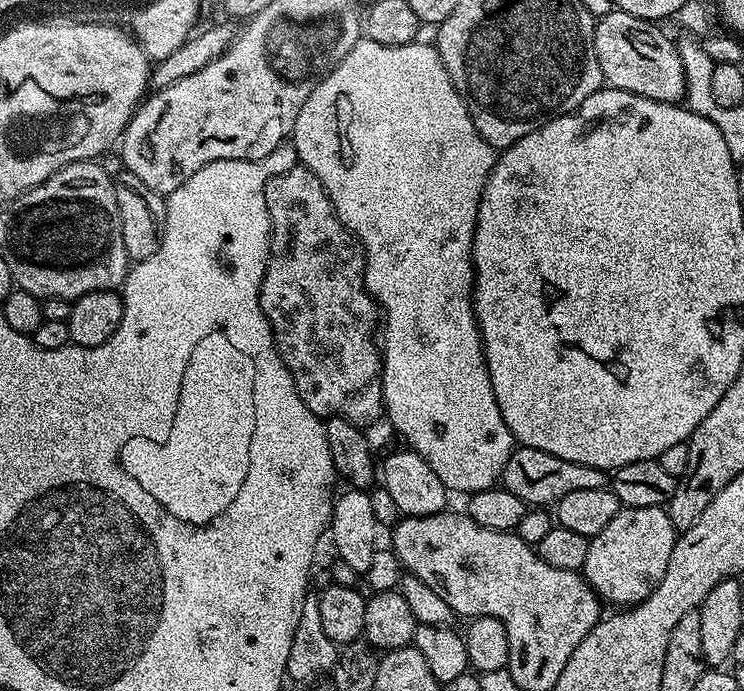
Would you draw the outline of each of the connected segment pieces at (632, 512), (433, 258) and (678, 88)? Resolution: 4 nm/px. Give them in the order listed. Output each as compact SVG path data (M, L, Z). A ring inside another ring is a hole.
M621 507L619 514L602 530L602 534L591 537L586 550L586 562L582 575L588 585L596 592L601 601L608 600L612 606L635 606L640 604L662 582L662 574L666 574L666 562L670 562L670 550L676 545L677 530L670 522L667 511L659 508L626 508Z
M362 38L350 50L350 54L346 54L346 58L342 58L342 62L338 62L338 66L334 71L329 72L323 80L318 82L318 86L314 86L314 90L310 94L310 98L306 98L306 106L302 106L302 110L298 110L298 122L294 122L294 130L290 137L291 147L296 149L297 161L303 167L310 169L318 178L318 182L322 182L322 186L326 190L326 194L330 198L330 202L336 211L336 217L341 220L344 227L360 241L360 247L364 249L364 285L368 287L368 293L375 298L377 305L382 309L382 336L384 332L384 344L382 340L382 363L384 372L382 374L382 394L384 395L384 411L386 420L389 420L398 431L404 435L404 440L411 451L417 452L420 457L428 463L430 470L434 470L434 474L438 474L438 478L442 478L442 482L453 493L464 492L463 494L471 494L473 492L481 492L487 488L497 487L498 481L503 477L504 467L510 458L514 447L512 431L506 426L506 422L502 418L502 410L498 410L498 402L494 398L494 386L490 386L490 374L488 373L488 363L484 357L484 341L480 338L480 327L476 325L476 312L472 308L472 285L476 282L476 272L472 268L472 243L474 242L474 230L476 229L476 219L478 218L478 206L480 205L480 195L484 192L484 187L488 181L488 176L494 170L496 165L497 149L489 146L478 134L478 130L472 121L472 115L468 112L468 107L464 105L464 100L458 94L458 90L452 85L450 74L444 69L444 64L440 61L440 54L436 51L431 43L420 44L421 42L413 42L406 46L382 46L378 42Z
M613 10L597 19L594 54L598 54L598 66L611 87L658 102L680 104L685 99L685 84L679 50L660 33L660 28L659 23Z

